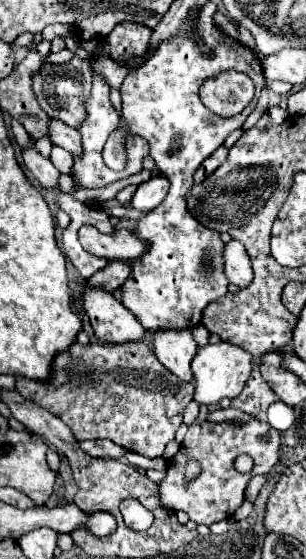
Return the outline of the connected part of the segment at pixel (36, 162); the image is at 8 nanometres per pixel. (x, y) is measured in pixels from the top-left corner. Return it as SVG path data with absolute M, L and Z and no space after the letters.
M32 139L32 145L22 149L22 159L26 163L26 167L34 173L34 177L40 181L42 187L46 189L56 189L56 181L58 181L58 175L60 171L46 159L38 153L36 145L34 145L34 139Z

